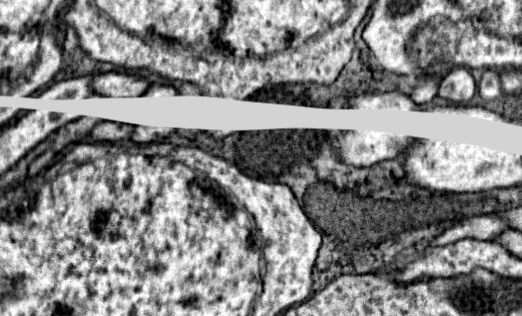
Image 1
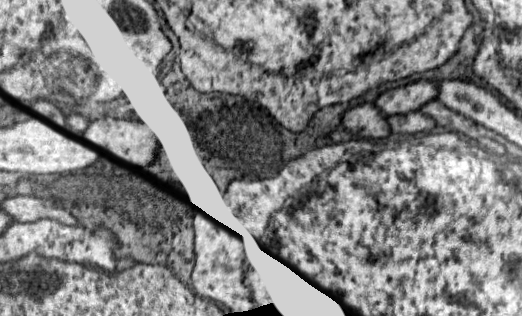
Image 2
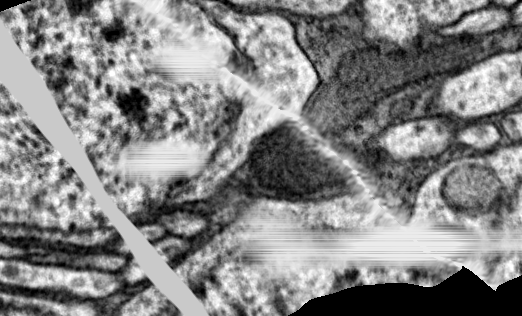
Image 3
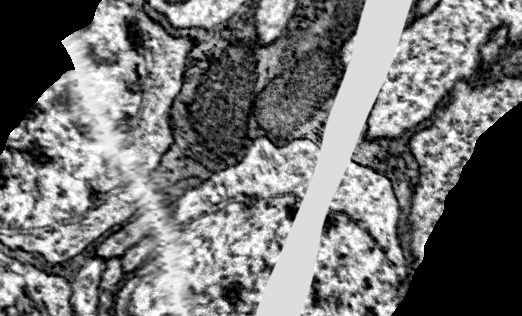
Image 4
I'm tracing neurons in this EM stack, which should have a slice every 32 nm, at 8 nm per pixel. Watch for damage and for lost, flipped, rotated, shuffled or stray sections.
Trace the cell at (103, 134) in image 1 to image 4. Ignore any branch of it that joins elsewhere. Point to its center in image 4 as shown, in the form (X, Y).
(134, 258)

